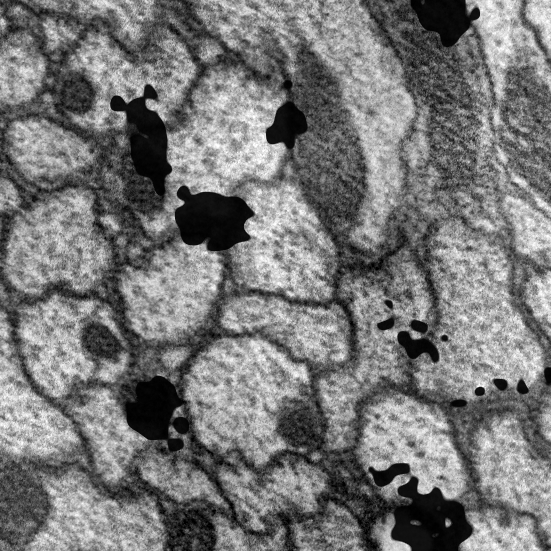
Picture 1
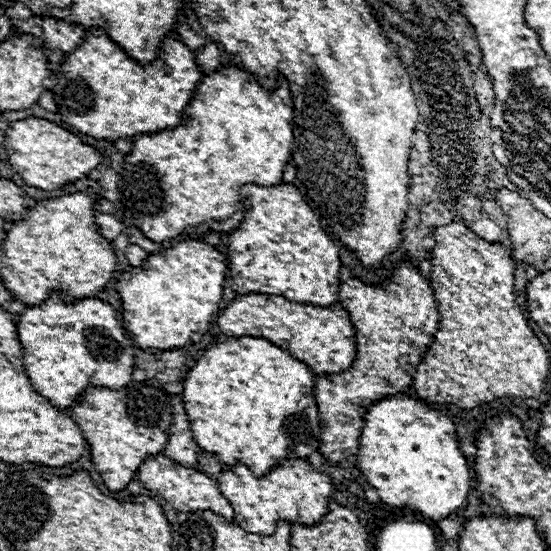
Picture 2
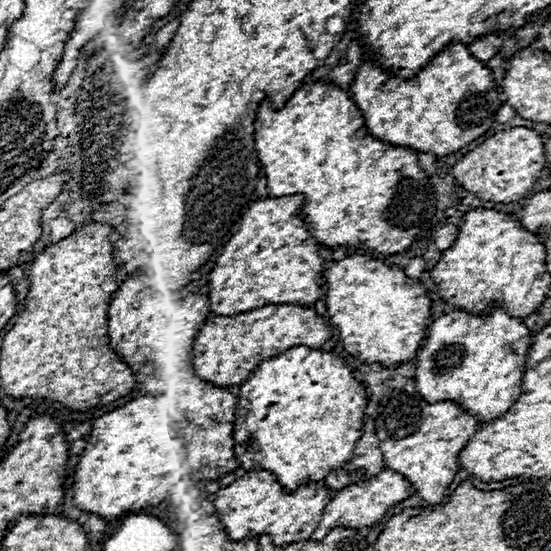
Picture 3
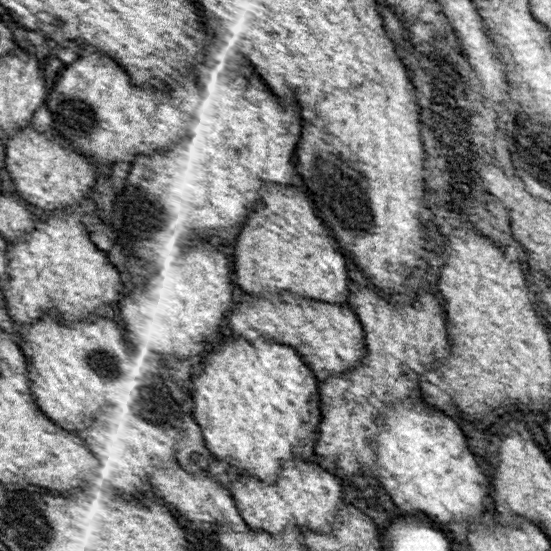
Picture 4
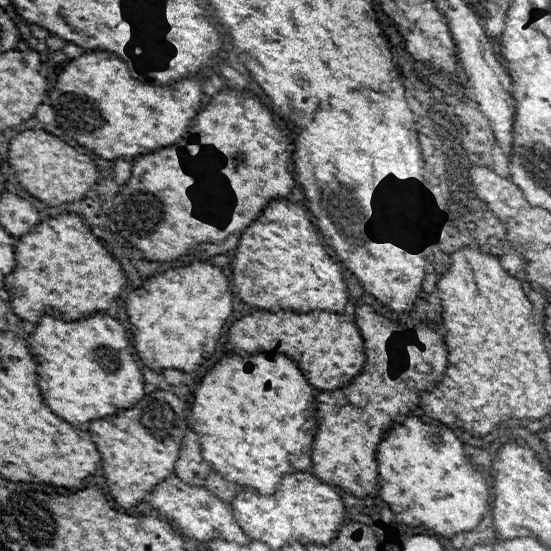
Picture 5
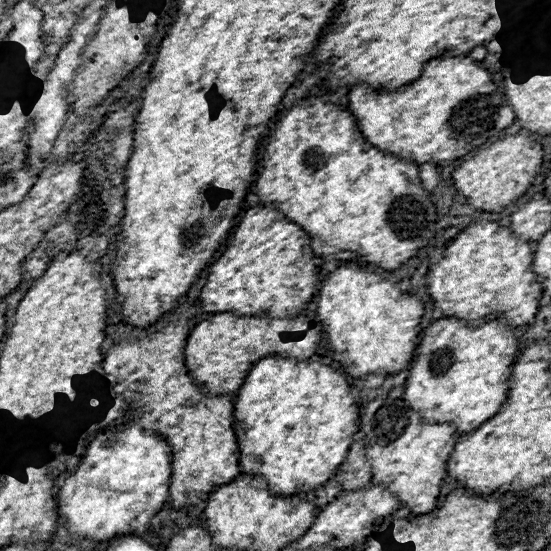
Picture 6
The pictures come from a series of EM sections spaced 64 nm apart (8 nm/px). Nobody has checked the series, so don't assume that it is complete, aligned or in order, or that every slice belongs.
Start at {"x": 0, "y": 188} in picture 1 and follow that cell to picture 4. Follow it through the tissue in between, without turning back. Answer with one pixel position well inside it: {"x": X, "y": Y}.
{"x": 14, "y": 222}

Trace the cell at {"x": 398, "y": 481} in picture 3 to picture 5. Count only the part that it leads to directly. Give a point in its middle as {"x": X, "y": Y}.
{"x": 200, "y": 516}

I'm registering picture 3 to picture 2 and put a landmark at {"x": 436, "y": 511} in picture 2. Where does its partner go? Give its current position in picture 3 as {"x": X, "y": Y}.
{"x": 113, "y": 504}

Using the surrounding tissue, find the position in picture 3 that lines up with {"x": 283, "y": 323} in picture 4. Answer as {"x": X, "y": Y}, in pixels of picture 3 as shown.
{"x": 271, "y": 338}

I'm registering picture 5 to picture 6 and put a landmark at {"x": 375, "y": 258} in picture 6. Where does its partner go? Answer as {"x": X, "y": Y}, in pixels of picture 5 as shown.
{"x": 175, "y": 258}

